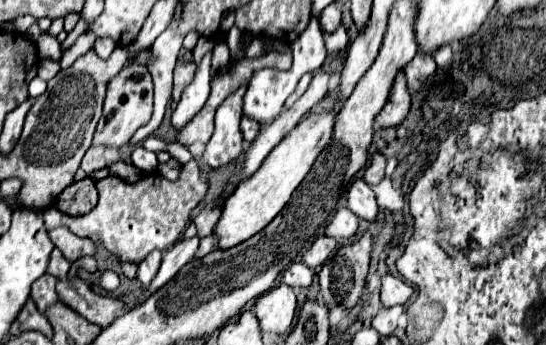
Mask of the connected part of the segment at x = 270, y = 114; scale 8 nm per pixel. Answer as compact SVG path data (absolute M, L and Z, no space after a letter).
M263 69L253 75L247 93L243 111L247 117L255 119L261 125L277 119L287 101L287 85L281 85L281 71Z

